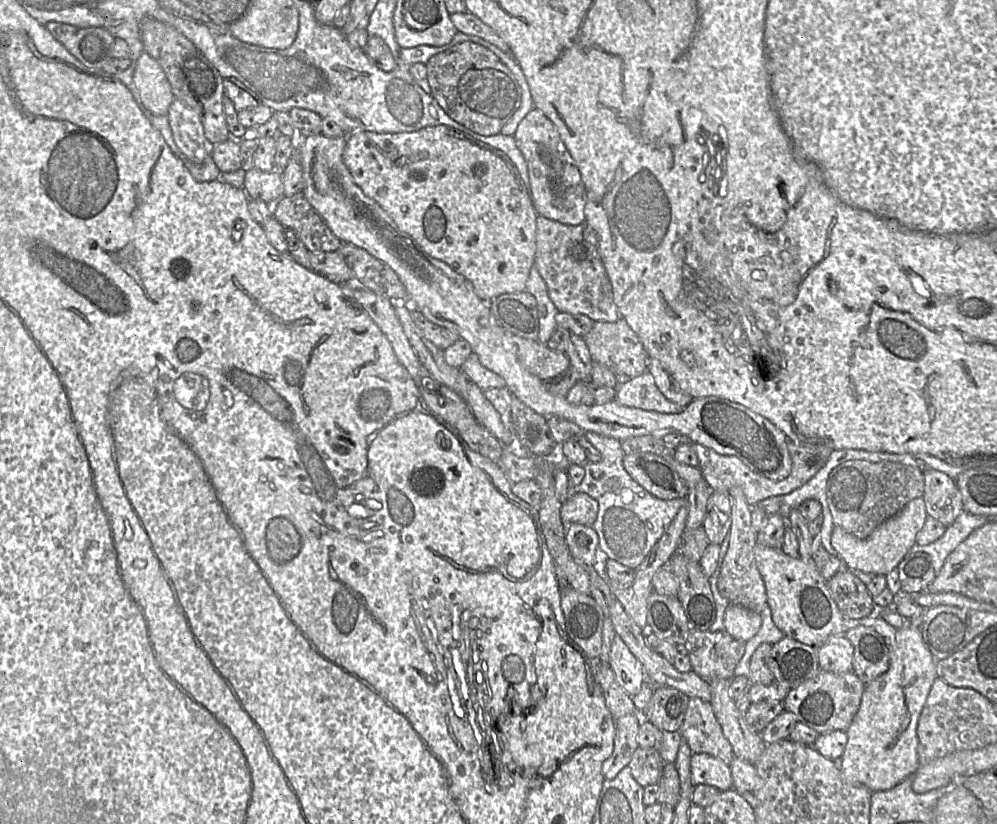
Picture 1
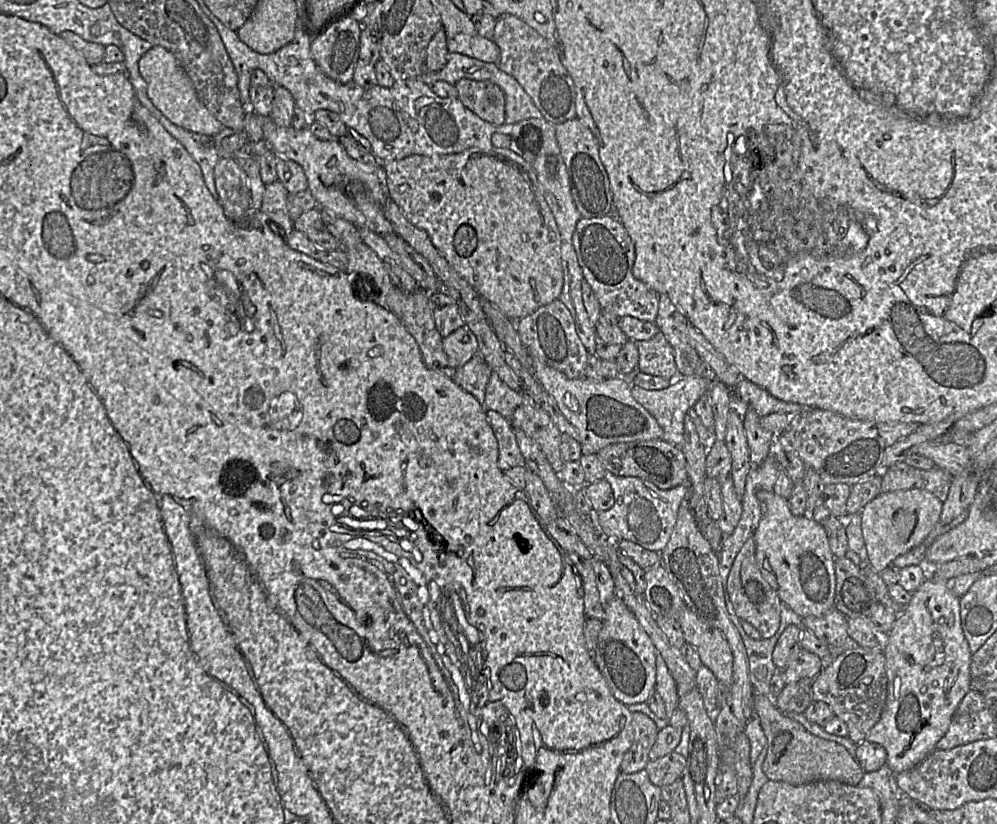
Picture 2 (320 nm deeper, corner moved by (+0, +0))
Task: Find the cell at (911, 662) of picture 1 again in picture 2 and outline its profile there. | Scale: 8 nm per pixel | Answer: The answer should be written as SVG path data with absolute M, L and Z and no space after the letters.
M923 580L919 588L912 593L911 600L902 612L897 616L896 621L886 635L884 654L886 658L887 674L887 698L880 720L868 732L866 740L883 746L887 752L886 768L894 775L902 773L920 763L925 757L935 750L937 742L945 735L951 723L952 716L964 696L971 690L970 664L972 652L966 640L960 617L960 597L953 594L948 587L948 580Z

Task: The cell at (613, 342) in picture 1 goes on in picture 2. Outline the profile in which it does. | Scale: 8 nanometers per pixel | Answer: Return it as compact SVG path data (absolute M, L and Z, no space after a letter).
M661 332L649 340L635 343L639 352L637 369L640 372L671 381L679 377L673 348Z

